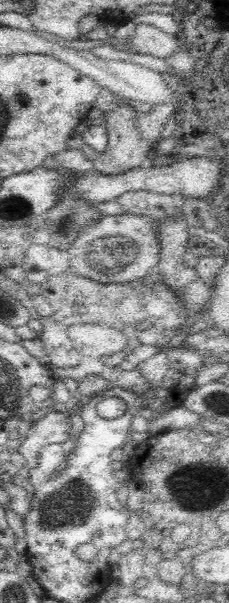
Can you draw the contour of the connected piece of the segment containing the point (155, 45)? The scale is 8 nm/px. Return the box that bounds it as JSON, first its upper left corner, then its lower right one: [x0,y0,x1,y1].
[122,22,178,58]

